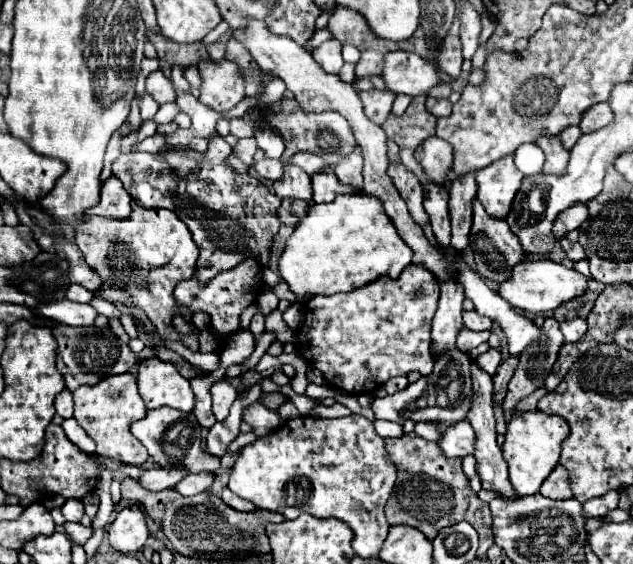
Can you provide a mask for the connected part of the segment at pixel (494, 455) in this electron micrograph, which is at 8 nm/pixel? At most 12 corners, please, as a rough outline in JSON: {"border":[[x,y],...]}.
{"border":[[471,360],[475,398],[467,422],[475,430],[477,474],[483,488],[515,498],[497,446],[493,382]]}

